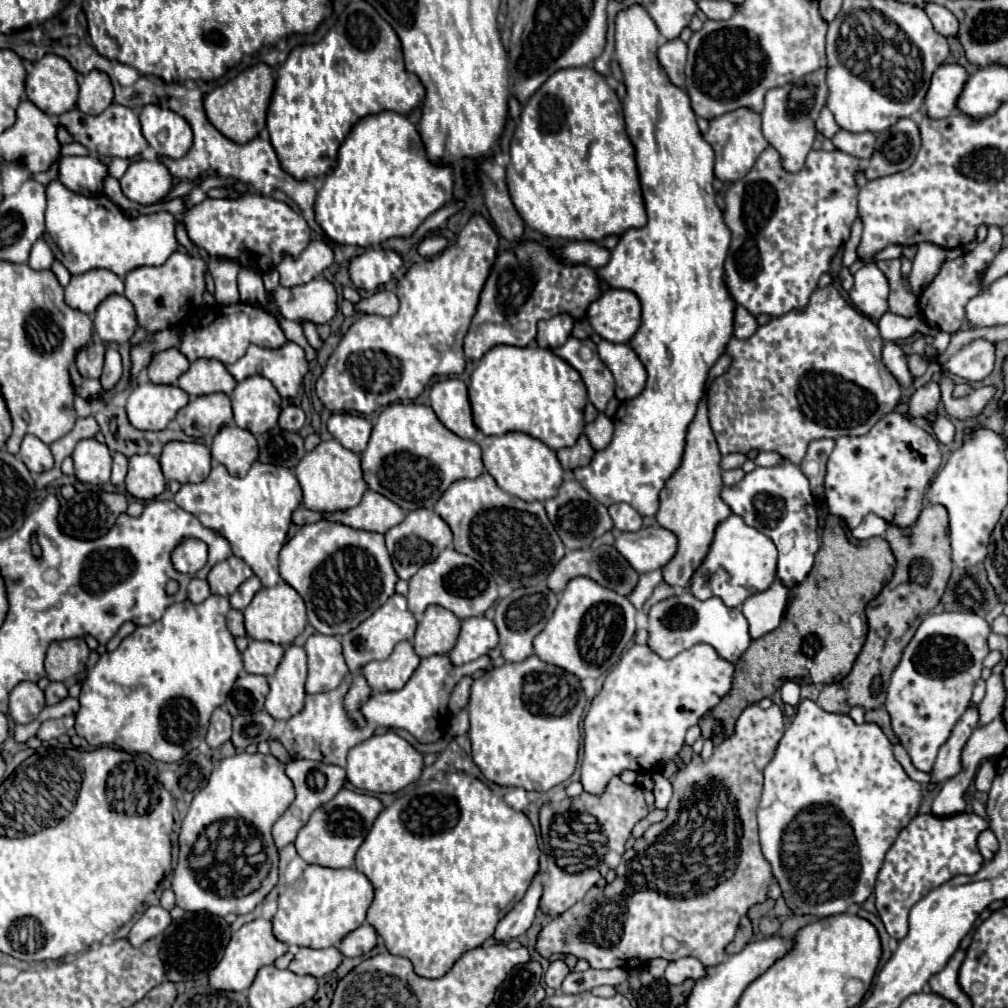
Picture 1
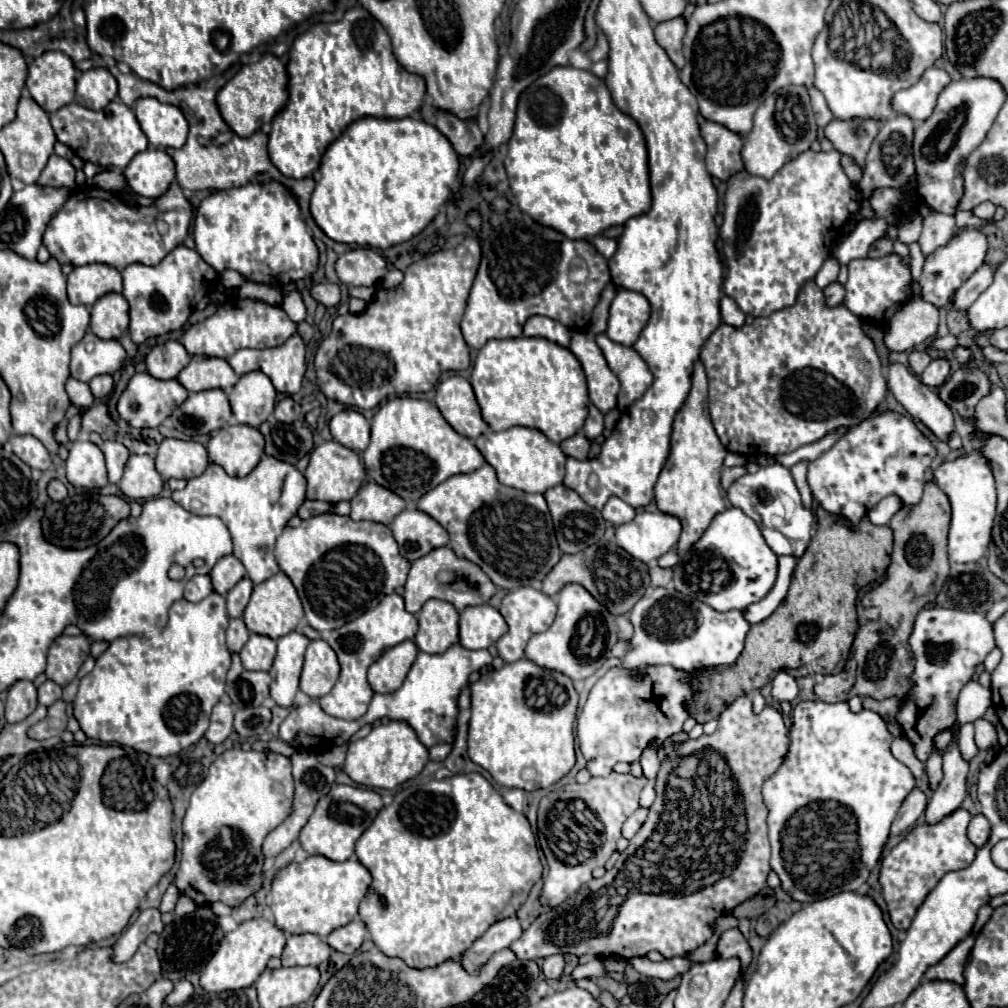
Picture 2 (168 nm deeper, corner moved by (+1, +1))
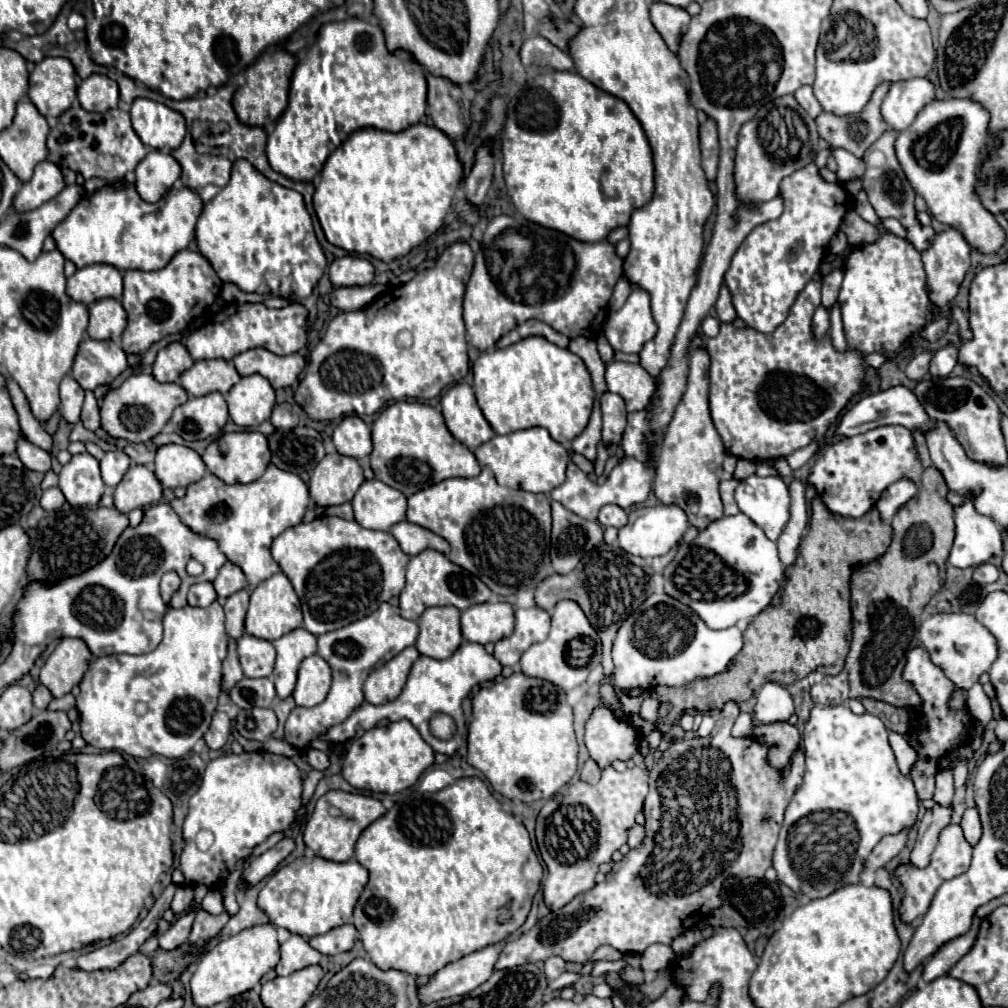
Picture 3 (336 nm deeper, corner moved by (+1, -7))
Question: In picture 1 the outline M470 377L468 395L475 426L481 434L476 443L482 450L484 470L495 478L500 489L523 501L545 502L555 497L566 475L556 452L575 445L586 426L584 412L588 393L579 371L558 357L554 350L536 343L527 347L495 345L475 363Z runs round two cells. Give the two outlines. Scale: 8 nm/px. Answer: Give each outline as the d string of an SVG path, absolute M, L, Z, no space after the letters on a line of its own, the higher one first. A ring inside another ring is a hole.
M536 343L527 347L495 345L475 363L475 369L468 381L468 395L473 412L475 426L480 434L499 436L510 431L527 433L545 443L557 452L562 447L575 445L578 437L584 434L585 407L588 403L587 388L577 369L565 359L558 357L554 350L538 346Z
M519 431L499 436L478 436L476 443L482 450L484 470L495 478L500 489L523 501L541 501L555 497L565 478L565 471L554 449Z

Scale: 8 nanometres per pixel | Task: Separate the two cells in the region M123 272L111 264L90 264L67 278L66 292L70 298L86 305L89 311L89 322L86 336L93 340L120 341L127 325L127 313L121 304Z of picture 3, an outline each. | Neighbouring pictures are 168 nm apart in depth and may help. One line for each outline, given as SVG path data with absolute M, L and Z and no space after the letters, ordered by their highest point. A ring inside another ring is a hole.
M90 264L67 278L66 292L70 298L86 305L94 304L103 298L122 301L123 272L111 264Z
M103 298L96 300L87 309L89 311L87 337L93 340L120 341L127 325L127 313L121 301Z

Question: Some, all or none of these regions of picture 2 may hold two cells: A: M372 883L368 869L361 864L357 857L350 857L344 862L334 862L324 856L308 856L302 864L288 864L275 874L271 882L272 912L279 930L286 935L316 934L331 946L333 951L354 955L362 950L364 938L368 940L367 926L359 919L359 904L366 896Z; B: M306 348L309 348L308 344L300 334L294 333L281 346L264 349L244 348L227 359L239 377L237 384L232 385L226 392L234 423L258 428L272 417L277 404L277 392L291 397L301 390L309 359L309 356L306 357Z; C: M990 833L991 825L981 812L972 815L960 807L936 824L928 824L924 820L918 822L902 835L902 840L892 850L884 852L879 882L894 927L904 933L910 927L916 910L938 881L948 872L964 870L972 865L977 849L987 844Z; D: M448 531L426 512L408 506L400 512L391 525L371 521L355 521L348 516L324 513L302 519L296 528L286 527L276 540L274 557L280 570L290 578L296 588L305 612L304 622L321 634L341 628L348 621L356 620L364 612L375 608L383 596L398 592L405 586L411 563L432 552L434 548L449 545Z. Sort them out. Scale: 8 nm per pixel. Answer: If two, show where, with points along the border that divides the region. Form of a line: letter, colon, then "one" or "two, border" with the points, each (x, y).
A: two, border (358, 919), (353, 919), (337, 927), (324, 938)
B: two, border (239, 377), (248, 371), (259, 370), (270, 380), (277, 391)
C: two, border (973, 815), (967, 825), (966, 832), (969, 840), (977, 848)
D: two, border (389, 526), (399, 553), (410, 563)

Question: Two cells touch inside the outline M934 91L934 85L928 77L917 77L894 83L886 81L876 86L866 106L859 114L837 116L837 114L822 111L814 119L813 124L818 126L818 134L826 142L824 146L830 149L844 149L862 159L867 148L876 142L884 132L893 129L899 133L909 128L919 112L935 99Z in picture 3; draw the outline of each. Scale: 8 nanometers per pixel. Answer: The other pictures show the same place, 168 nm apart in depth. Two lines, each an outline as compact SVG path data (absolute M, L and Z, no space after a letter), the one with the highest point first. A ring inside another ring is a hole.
M928 77L891 83L882 99L880 113L889 129L906 130L926 105L935 99L934 85Z
M884 82L876 86L876 89L872 91L870 99L863 110L859 114L849 115L849 116L837 116L837 114L831 114L830 112L822 111L817 118L814 119L813 124L818 126L818 134L820 138L826 142L824 146L835 149L841 148L861 158L866 152L867 148L876 142L884 132L889 130L888 124L884 122L882 115L880 113L880 106L882 104L882 99L884 99L887 90L890 89L891 82Z

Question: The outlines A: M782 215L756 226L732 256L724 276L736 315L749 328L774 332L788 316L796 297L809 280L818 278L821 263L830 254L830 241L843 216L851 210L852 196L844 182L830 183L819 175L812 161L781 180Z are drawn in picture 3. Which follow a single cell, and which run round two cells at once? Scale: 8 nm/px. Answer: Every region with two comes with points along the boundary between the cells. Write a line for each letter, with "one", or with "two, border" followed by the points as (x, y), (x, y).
A: one

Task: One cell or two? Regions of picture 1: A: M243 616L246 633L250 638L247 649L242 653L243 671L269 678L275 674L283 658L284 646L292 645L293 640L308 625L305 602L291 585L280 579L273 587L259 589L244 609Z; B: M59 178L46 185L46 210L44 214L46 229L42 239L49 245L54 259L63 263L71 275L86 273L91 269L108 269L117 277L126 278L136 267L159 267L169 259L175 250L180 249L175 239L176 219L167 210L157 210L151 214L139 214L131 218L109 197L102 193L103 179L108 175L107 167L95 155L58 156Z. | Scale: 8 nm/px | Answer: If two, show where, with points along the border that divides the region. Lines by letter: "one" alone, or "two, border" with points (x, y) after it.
A: two, border (250, 639), (270, 640), (283, 646)
B: two, border (57, 180), (75, 192), (88, 195), (90, 193), (102, 193)

